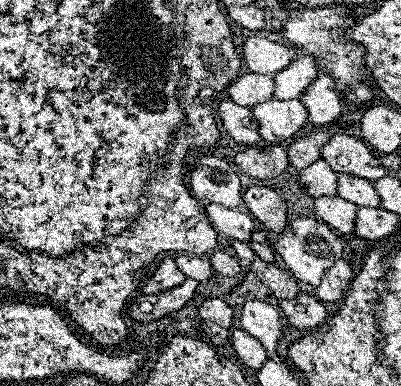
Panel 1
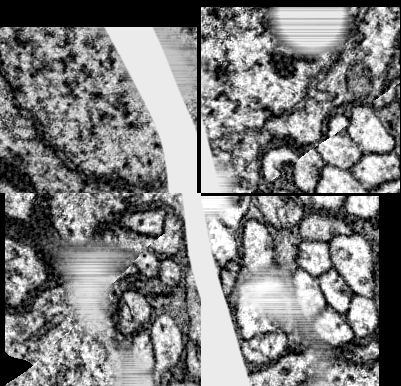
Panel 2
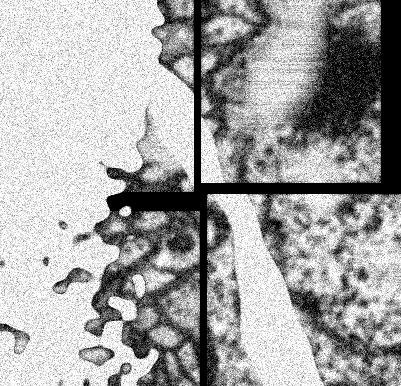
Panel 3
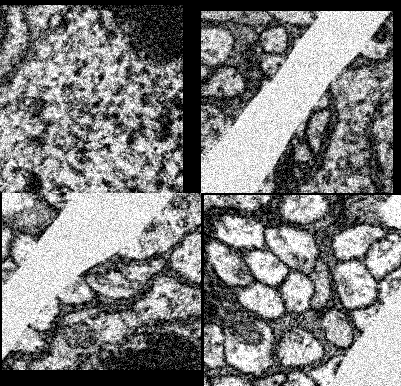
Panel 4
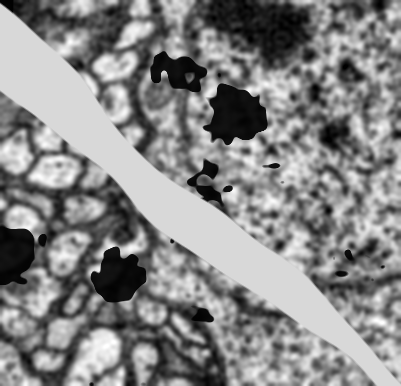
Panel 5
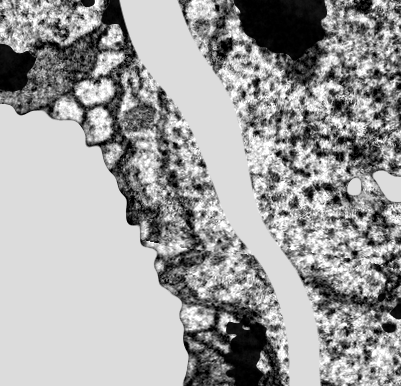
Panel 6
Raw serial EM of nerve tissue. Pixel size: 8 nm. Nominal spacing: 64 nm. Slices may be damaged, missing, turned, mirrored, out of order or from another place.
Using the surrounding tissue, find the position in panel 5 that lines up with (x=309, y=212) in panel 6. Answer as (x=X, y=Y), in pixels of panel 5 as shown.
(x=292, y=199)

